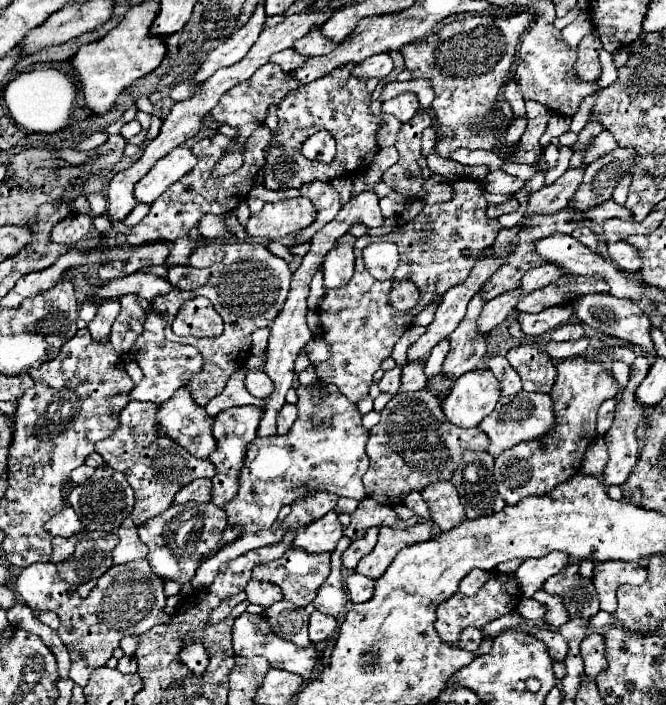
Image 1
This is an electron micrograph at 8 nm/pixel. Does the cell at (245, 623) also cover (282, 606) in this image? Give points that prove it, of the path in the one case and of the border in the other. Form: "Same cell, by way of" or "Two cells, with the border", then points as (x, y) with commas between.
Two cells, with the border (264, 614), (273, 633), (276, 633), (281, 639), (291, 641), (297, 647), (302, 648), (315, 645)

